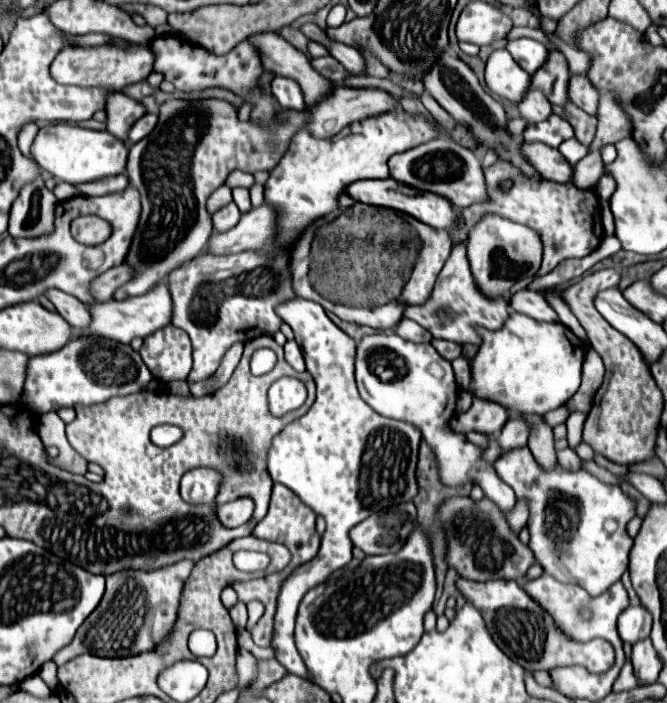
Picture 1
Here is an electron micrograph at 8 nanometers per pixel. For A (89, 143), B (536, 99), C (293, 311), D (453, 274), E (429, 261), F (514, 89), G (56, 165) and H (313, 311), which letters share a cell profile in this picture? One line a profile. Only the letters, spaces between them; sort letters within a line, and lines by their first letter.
A G
B
C H
D
E
F

